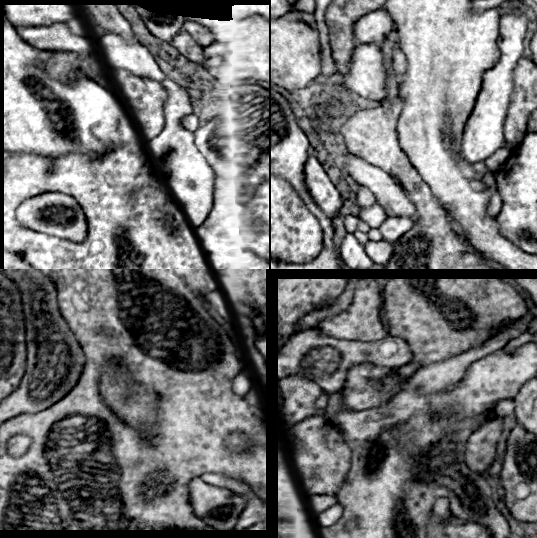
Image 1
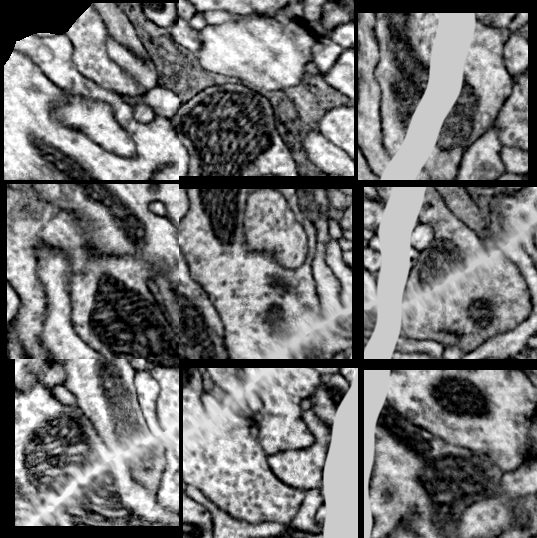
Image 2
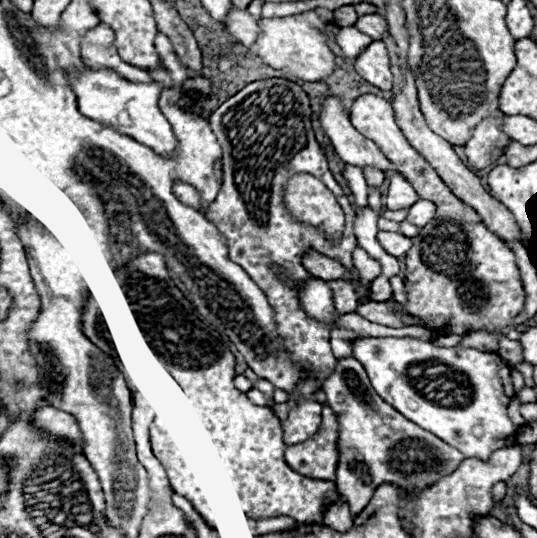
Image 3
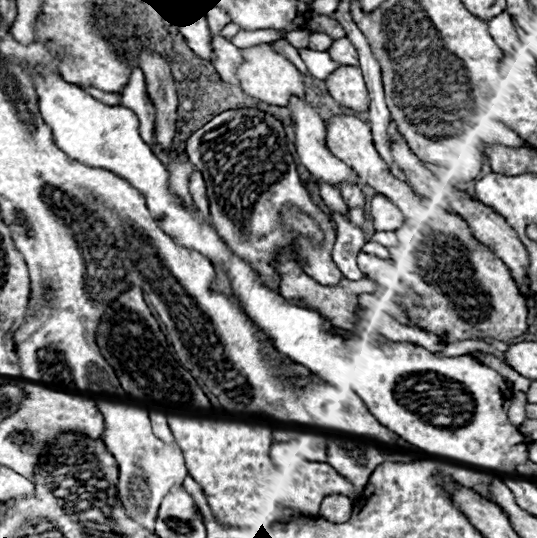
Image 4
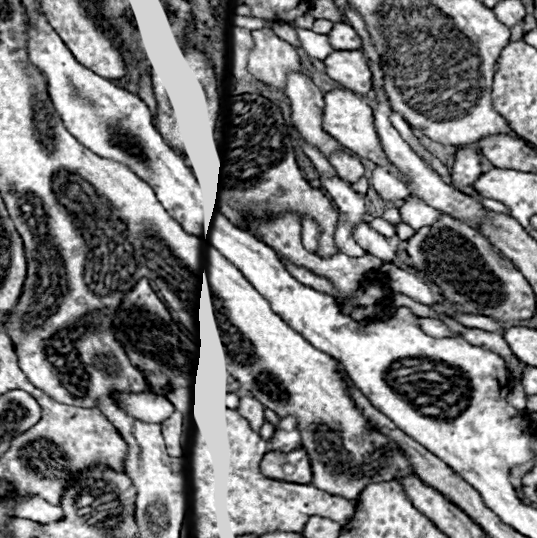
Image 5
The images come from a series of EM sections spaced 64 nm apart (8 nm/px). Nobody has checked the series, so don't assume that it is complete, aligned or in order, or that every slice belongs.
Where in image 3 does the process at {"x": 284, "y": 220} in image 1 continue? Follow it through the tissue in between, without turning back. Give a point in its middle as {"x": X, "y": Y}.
{"x": 311, "y": 202}

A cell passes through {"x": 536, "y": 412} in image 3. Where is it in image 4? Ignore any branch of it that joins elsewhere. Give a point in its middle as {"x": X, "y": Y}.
{"x": 536, "y": 430}

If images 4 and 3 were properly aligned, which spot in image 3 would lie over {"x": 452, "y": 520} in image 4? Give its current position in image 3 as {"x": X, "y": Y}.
{"x": 454, "y": 533}

